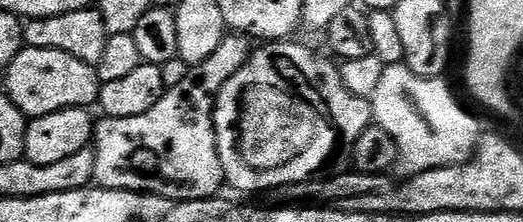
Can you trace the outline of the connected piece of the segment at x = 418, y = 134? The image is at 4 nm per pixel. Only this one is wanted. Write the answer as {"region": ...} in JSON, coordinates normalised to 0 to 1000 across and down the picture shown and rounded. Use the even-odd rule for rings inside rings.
{"region":[[[736,293],[730,360],[707,441],[711,541],[746,608],[757,649],[759,730],[755,775],[778,806],[807,770],[822,770],[855,743],[880,743],[910,680],[922,577],[872,459],[857,405],[855,360],[832,347],[801,347],[780,297]]]}

